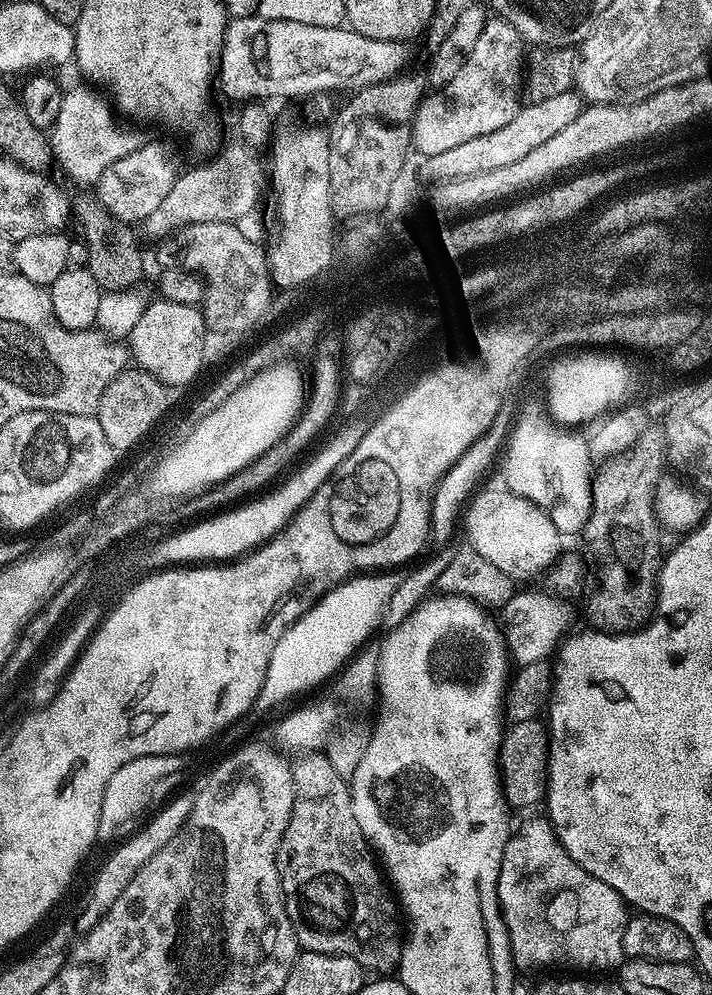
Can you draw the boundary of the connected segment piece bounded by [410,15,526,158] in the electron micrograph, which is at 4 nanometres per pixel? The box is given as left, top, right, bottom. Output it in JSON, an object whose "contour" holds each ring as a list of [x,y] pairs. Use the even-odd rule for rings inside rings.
{"contour":[[[498,15],[488,18],[458,72],[448,84],[433,91],[433,96],[425,95],[412,113],[411,147],[417,148],[421,157],[427,158],[506,126],[506,122],[510,122],[522,107],[521,68],[525,56],[525,45],[514,26]]]}

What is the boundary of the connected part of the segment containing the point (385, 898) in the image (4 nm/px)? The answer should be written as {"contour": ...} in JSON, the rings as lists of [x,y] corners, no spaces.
{"contour":[[[295,793],[294,810],[290,816],[286,834],[280,843],[280,851],[276,853],[276,863],[280,865],[280,889],[284,892],[284,905],[288,911],[290,922],[296,931],[296,941],[300,943],[303,951],[321,952],[322,954],[342,954],[346,958],[354,958],[354,962],[358,962],[369,973],[392,974],[399,969],[400,955],[404,949],[402,943],[402,928],[400,932],[401,917],[398,915],[397,901],[394,899],[393,893],[390,891],[381,869],[379,872],[379,870],[376,869],[375,862],[372,861],[371,851],[373,852],[373,849],[370,847],[369,840],[364,837],[362,830],[358,826],[358,818],[354,818],[352,793],[346,796],[300,796]]]}

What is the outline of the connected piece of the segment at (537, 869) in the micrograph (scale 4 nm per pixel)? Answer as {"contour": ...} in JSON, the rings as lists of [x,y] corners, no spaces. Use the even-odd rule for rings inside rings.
{"contour":[[[546,818],[528,820],[521,828],[519,825],[512,835],[509,836],[506,842],[506,850],[502,854],[502,870],[498,874],[498,902],[500,903],[500,913],[504,919],[504,925],[508,931],[508,941],[510,942],[510,950],[512,951],[512,963],[517,969],[528,968],[531,964],[565,964],[568,968],[581,968],[584,971],[581,973],[584,974],[604,974],[600,972],[608,972],[611,968],[612,971],[619,969],[626,959],[624,947],[622,946],[622,938],[630,919],[629,905],[624,903],[624,900],[613,888],[606,886],[606,882],[594,878],[586,870],[582,870],[582,866],[578,866],[578,862],[574,862],[574,858],[570,858],[570,854],[566,854],[562,842],[556,837],[552,823]]]}

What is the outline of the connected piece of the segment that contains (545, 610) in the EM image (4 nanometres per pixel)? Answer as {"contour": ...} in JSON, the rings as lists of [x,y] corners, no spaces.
{"contour":[[[547,590],[522,593],[519,591],[512,595],[510,602],[506,602],[504,607],[499,609],[498,620],[502,625],[504,643],[508,645],[511,659],[515,663],[517,660],[517,665],[538,664],[553,655],[557,646],[565,639],[566,633],[573,627],[572,608],[568,603],[567,599]]]}

